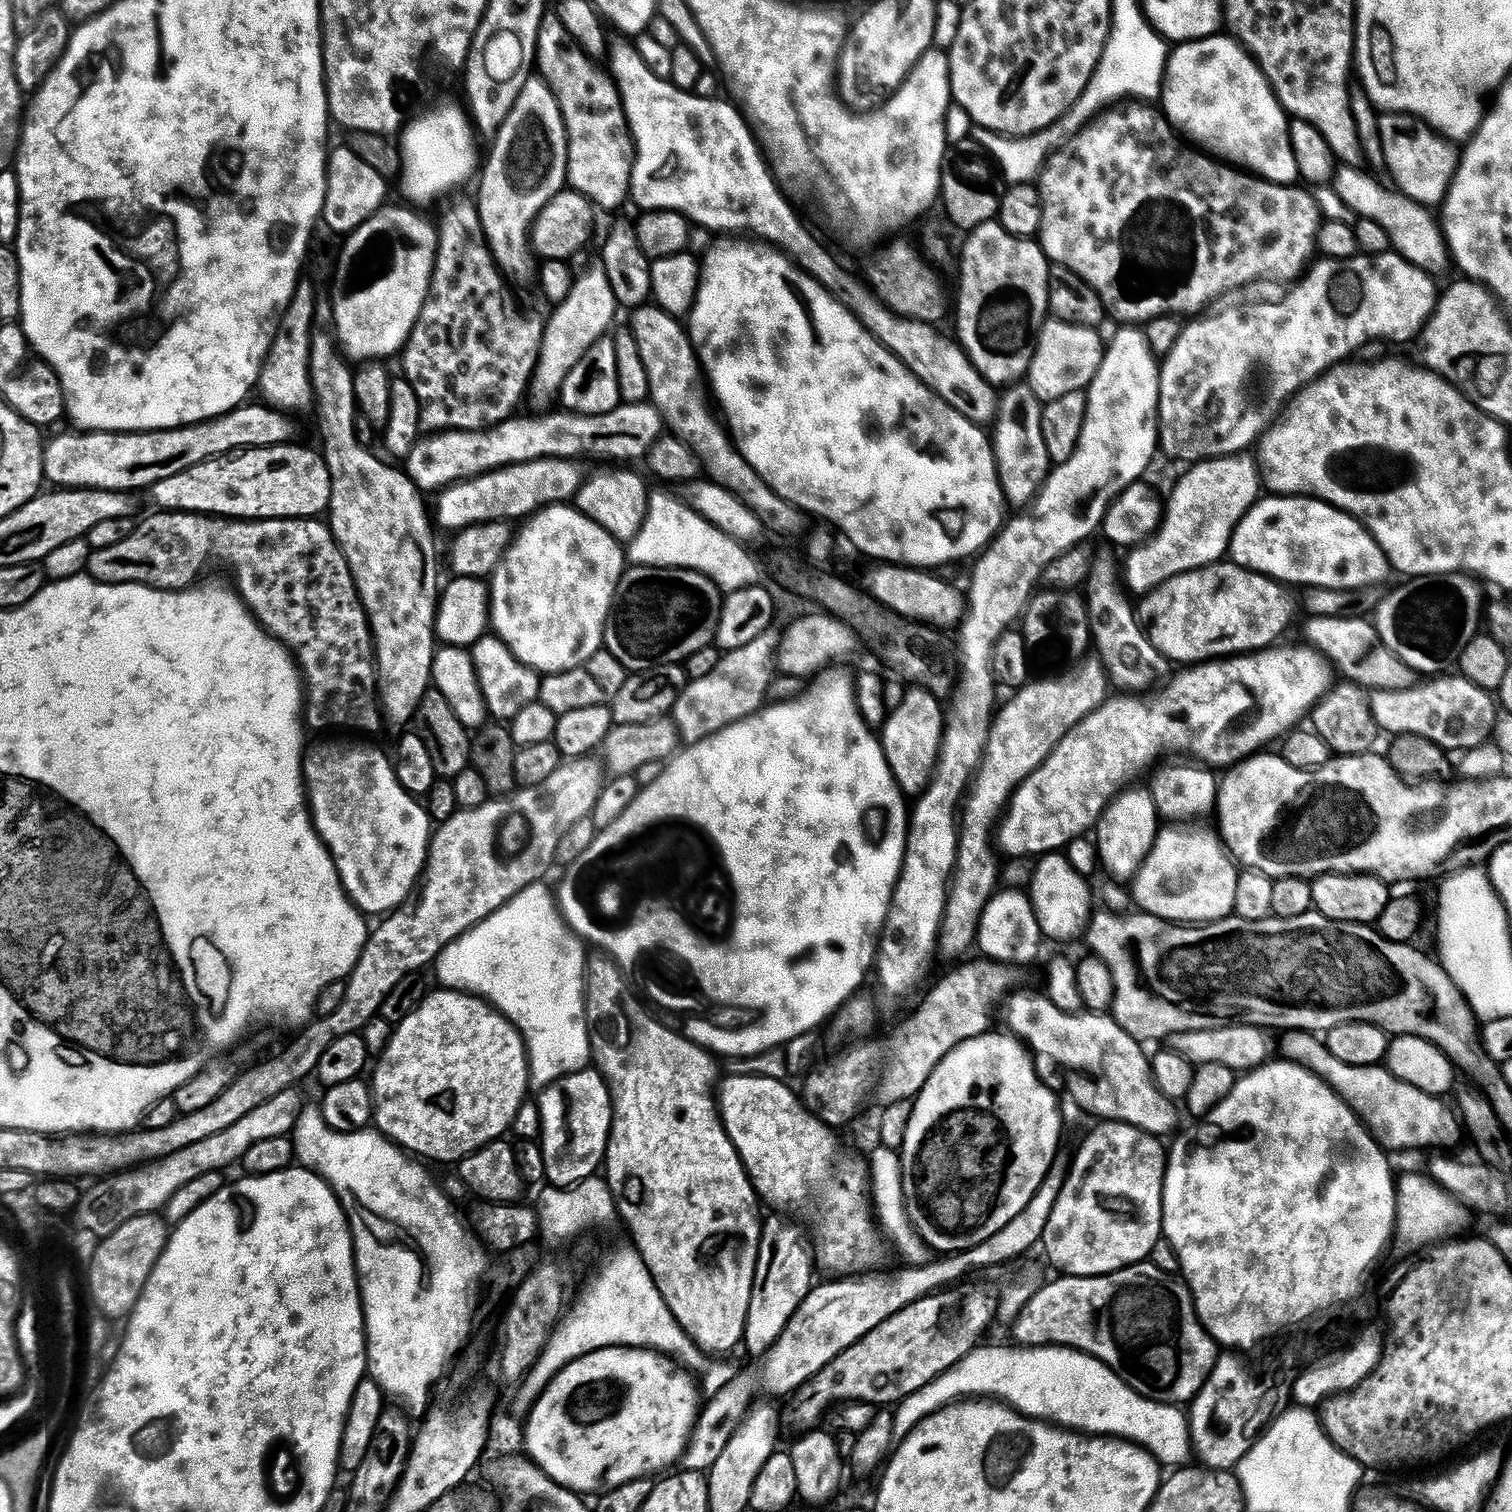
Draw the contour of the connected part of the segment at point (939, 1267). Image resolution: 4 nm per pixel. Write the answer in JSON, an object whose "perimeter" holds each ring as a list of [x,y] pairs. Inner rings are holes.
{"perimeter":[[[1058,1156],[1052,1164],[1046,1179],[1043,1180],[1042,1186],[1037,1190],[1036,1196],[1024,1208],[1022,1214],[1013,1217],[1006,1228],[1002,1229],[996,1236],[990,1237],[984,1244],[976,1247],[968,1254],[960,1254],[954,1258],[935,1261],[936,1265],[936,1286],[939,1290],[957,1285],[972,1268],[990,1268],[1016,1258],[1021,1259],[1024,1253],[1030,1251],[1043,1241],[1046,1228],[1046,1222],[1049,1221],[1050,1214],[1053,1212],[1054,1202],[1057,1201],[1058,1194],[1065,1184],[1065,1178],[1068,1176],[1070,1167],[1069,1159],[1064,1156]],[[1022,1255],[1022,1256],[1021,1256]]]}

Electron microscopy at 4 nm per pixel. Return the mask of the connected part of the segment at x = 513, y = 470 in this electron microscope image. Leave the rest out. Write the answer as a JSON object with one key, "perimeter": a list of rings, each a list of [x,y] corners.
{"perimeter":[[[535,460],[534,462],[526,462],[525,464],[512,464],[509,468],[500,468],[496,472],[487,472],[484,476],[475,476],[472,480],[462,480],[458,484],[451,485],[439,493],[436,508],[434,504],[434,516],[438,521],[440,519],[440,524],[444,528],[452,528],[451,530],[463,530],[466,528],[472,528],[475,524],[491,524],[493,522],[516,522],[519,516],[524,516],[523,518],[531,517],[533,514],[540,511],[541,508],[550,508],[553,504],[563,504],[565,502],[571,501],[575,497],[576,493],[580,490],[580,485],[582,483],[582,475],[575,463],[571,460]]]}

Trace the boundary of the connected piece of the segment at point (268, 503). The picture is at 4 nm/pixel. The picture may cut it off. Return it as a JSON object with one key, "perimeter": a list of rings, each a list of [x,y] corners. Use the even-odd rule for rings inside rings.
{"perimeter":[[[296,442],[275,444],[269,448],[245,448],[235,454],[215,456],[174,478],[162,478],[162,482],[150,488],[157,509],[166,512],[195,512],[217,518],[237,520],[302,520],[316,518],[329,511],[332,502],[332,479],[323,455],[319,451],[299,448]]]}

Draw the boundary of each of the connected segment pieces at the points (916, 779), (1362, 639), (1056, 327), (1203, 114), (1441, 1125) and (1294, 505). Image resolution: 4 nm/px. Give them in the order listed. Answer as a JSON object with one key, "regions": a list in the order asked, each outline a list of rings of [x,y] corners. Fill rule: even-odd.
{"regions":[[[[919,686],[909,687],[900,705],[889,711],[882,729],[884,757],[894,774],[897,786],[908,798],[919,798],[931,784],[940,763],[940,750],[944,742],[946,712],[941,701],[932,692]]],[[[1312,616],[1309,624],[1304,628],[1304,636],[1307,647],[1316,649],[1321,656],[1325,656],[1329,665],[1333,669],[1336,668],[1341,672],[1345,681],[1359,684],[1365,690],[1406,690],[1413,687],[1414,673],[1410,666],[1406,666],[1406,662],[1402,662],[1402,658],[1398,658],[1398,654],[1394,654],[1384,645],[1382,638],[1376,632],[1375,623],[1371,619],[1353,620],[1347,616]]],[[[1055,318],[1045,320],[1036,340],[1034,358],[1028,367],[1026,383],[1042,402],[1062,398],[1062,394],[1083,392],[1098,374],[1104,361],[1106,344],[1099,338],[1097,329],[1067,324]]],[[[1231,35],[1189,40],[1171,49],[1163,104],[1168,123],[1209,157],[1271,184],[1292,186],[1300,180],[1288,133],[1290,117],[1268,85],[1263,70]]],[[[1288,1030],[1283,1033],[1283,1036],[1284,1050],[1286,1052],[1284,1053],[1285,1059],[1290,1061],[1291,1063],[1302,1065],[1302,1067],[1304,1067],[1306,1070],[1310,1070],[1311,1072],[1313,1072],[1316,1077],[1319,1078],[1319,1080],[1321,1080],[1322,1082],[1326,1082],[1331,1088],[1333,1088],[1334,1091],[1337,1092],[1337,1094],[1340,1095],[1340,1097],[1342,1097],[1346,1101],[1346,1103],[1348,1103],[1352,1113],[1364,1123],[1365,1128],[1367,1128],[1368,1131],[1371,1132],[1372,1137],[1376,1140],[1376,1143],[1379,1144],[1381,1148],[1385,1150],[1391,1150],[1393,1153],[1395,1153],[1394,1151],[1404,1152],[1407,1150],[1407,1148],[1440,1148],[1436,1150],[1448,1150],[1444,1148],[1454,1147],[1455,1144],[1459,1142],[1460,1136],[1462,1137],[1462,1124],[1458,1119],[1457,1113],[1453,1111],[1453,1109],[1449,1107],[1449,1105],[1448,1109],[1447,1106],[1444,1105],[1445,1101],[1441,1099],[1441,1097],[1431,1096],[1430,1094],[1426,1094],[1422,1090],[1418,1090],[1414,1086],[1410,1086],[1409,1084],[1402,1082],[1393,1072],[1388,1071],[1387,1067],[1372,1065],[1347,1065],[1346,1062],[1342,1062],[1341,1059],[1336,1058],[1334,1054],[1330,1052],[1327,1045],[1325,1044],[1325,1041],[1321,1039],[1319,1035],[1310,1032]]],[[[1279,494],[1269,497],[1269,500],[1264,498],[1256,503],[1236,527],[1230,549],[1231,563],[1246,568],[1249,572],[1270,576],[1288,586],[1304,584],[1308,588],[1370,588],[1383,585],[1383,580],[1390,573],[1388,559],[1360,521],[1315,498]]]]}

